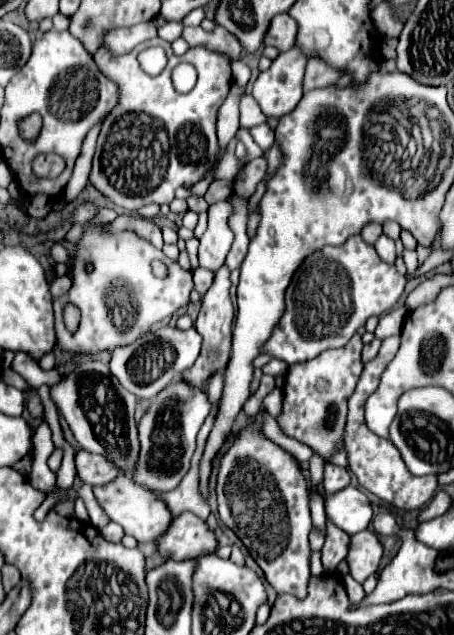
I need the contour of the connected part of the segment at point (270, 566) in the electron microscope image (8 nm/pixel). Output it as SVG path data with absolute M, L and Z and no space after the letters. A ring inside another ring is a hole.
M263 411L235 433L231 447L219 459L215 491L221 521L245 543L271 587L277 593L293 593L295 597L307 595L311 577L309 531L313 523L307 487L297 459L263 435Z

